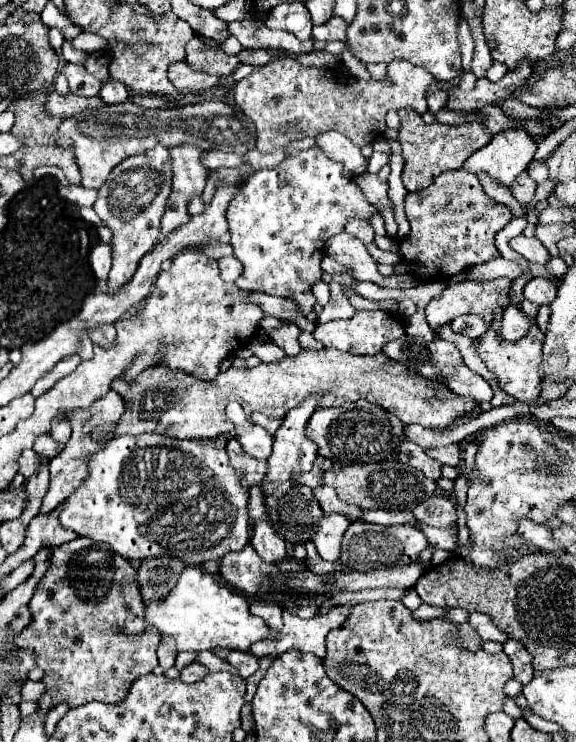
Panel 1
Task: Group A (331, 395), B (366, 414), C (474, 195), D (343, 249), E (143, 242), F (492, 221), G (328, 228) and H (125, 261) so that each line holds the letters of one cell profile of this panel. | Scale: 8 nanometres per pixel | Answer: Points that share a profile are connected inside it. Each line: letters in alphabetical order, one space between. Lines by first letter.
A
B
C F
D
E H
G

